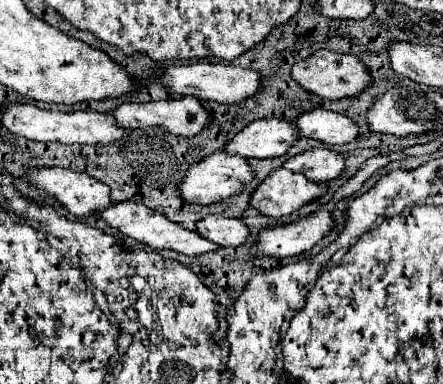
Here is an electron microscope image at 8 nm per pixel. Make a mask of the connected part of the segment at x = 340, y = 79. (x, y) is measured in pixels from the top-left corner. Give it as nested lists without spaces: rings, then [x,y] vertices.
[[[328,49],[316,51],[312,57],[298,61],[292,69],[292,77],[306,91],[310,91],[322,99],[328,99],[328,101],[358,97],[362,91],[366,91],[372,85],[370,71],[368,71],[368,67],[364,67],[364,63],[360,63],[360,59],[356,59],[354,55],[338,55],[338,53],[328,51]]]

